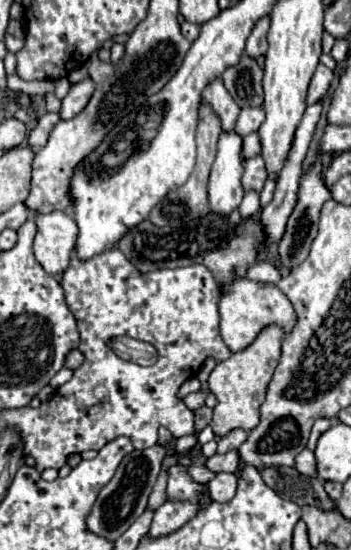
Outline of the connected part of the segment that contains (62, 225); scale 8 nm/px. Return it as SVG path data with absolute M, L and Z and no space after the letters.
M65 212L37 214L35 258L47 274L59 276L69 268L71 252L75 250L79 228Z

